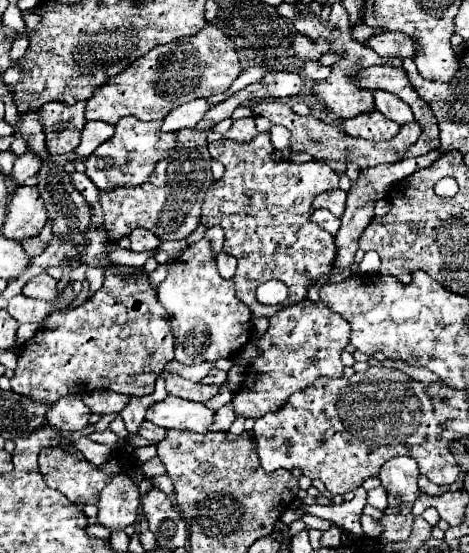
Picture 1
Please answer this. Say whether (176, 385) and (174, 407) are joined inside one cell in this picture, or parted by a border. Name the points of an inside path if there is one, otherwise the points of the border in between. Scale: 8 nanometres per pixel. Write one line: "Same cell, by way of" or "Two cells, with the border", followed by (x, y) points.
Two cells, with the border (168, 395), (176, 396), (177, 398), (183, 398), (183, 400), (190, 400), (193, 402), (200, 402), (206, 404)

